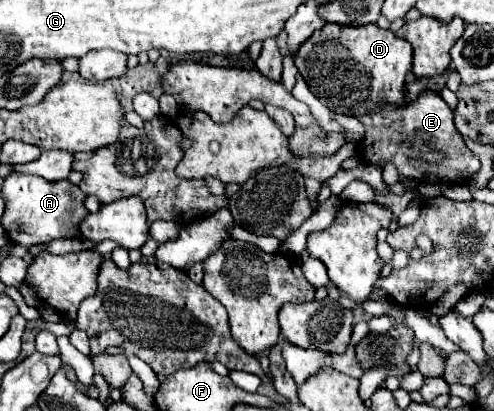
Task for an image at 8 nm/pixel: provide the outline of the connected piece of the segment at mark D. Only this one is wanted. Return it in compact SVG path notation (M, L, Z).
M325 23L321 31L315 31L307 41L301 43L295 53L295 65L309 85L311 93L331 111L345 115L363 115L373 107L373 103L405 103L405 75L411 71L411 57L413 47L405 39L397 37L391 29L379 29L375 23L359 27Z

